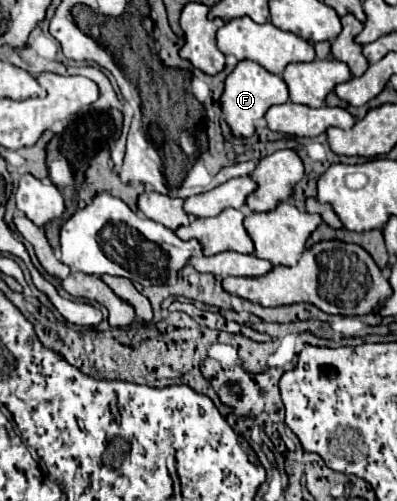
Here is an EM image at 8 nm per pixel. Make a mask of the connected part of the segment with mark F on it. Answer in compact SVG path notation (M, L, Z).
M240 61L236 69L226 77L226 87L222 95L222 113L226 117L226 123L230 125L234 135L250 137L254 133L256 121L266 115L266 111L276 103L286 103L288 97L288 85L280 75L274 75L266 71L256 61Z

